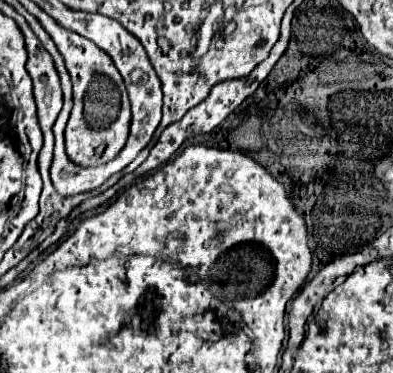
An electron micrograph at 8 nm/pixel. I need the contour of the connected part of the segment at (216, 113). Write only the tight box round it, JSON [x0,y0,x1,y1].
[197,56,279,134]

